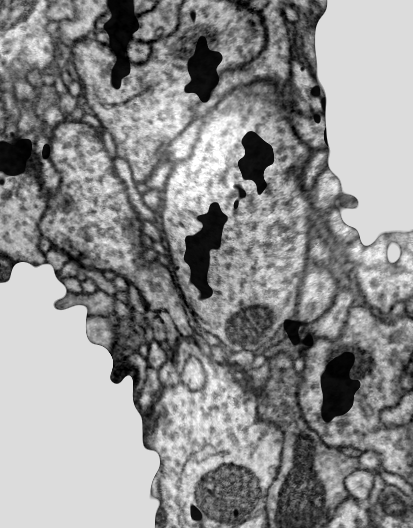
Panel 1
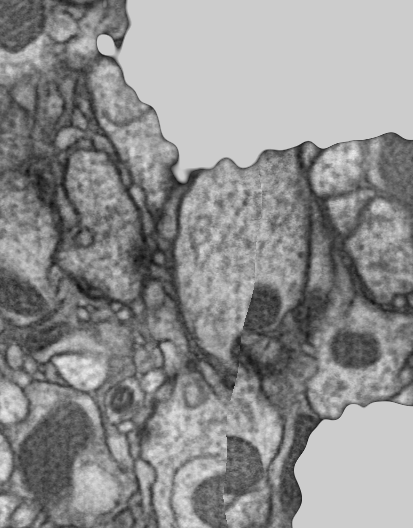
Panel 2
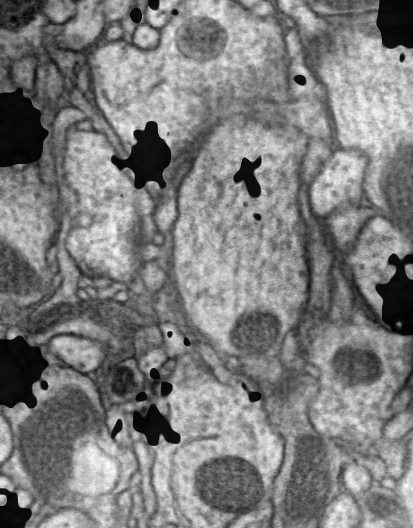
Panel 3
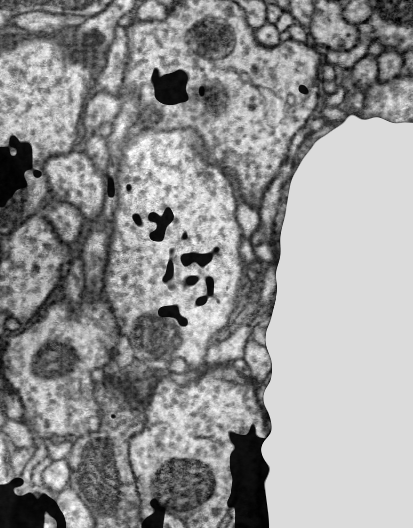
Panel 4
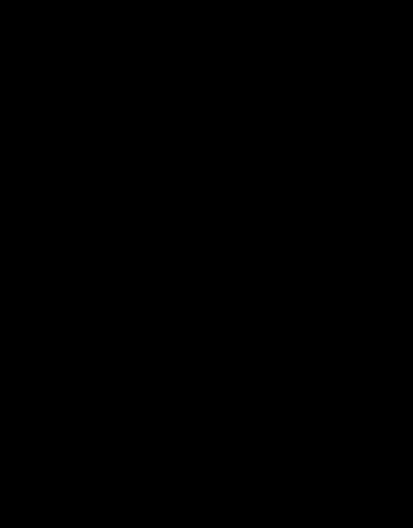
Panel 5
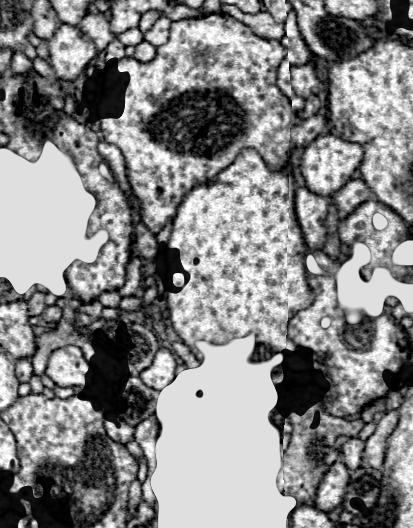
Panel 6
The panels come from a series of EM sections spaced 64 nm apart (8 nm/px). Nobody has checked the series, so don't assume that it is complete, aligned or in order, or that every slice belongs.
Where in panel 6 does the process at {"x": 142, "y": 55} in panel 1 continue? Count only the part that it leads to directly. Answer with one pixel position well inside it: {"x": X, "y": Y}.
{"x": 145, "y": 52}

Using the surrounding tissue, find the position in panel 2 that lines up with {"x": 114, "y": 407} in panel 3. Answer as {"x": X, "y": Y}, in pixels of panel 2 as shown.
{"x": 115, "y": 426}

